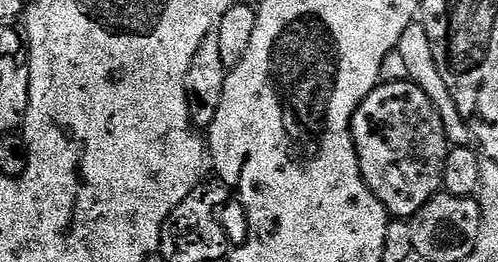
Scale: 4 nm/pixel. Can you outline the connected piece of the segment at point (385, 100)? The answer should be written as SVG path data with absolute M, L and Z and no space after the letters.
M408 80L396 83L380 82L365 97L351 122L351 136L357 149L359 168L367 188L381 201L388 216L396 220L410 220L430 199L440 194L445 173L445 161L449 150L449 140L445 133L443 118L437 113L433 101L417 84Z

